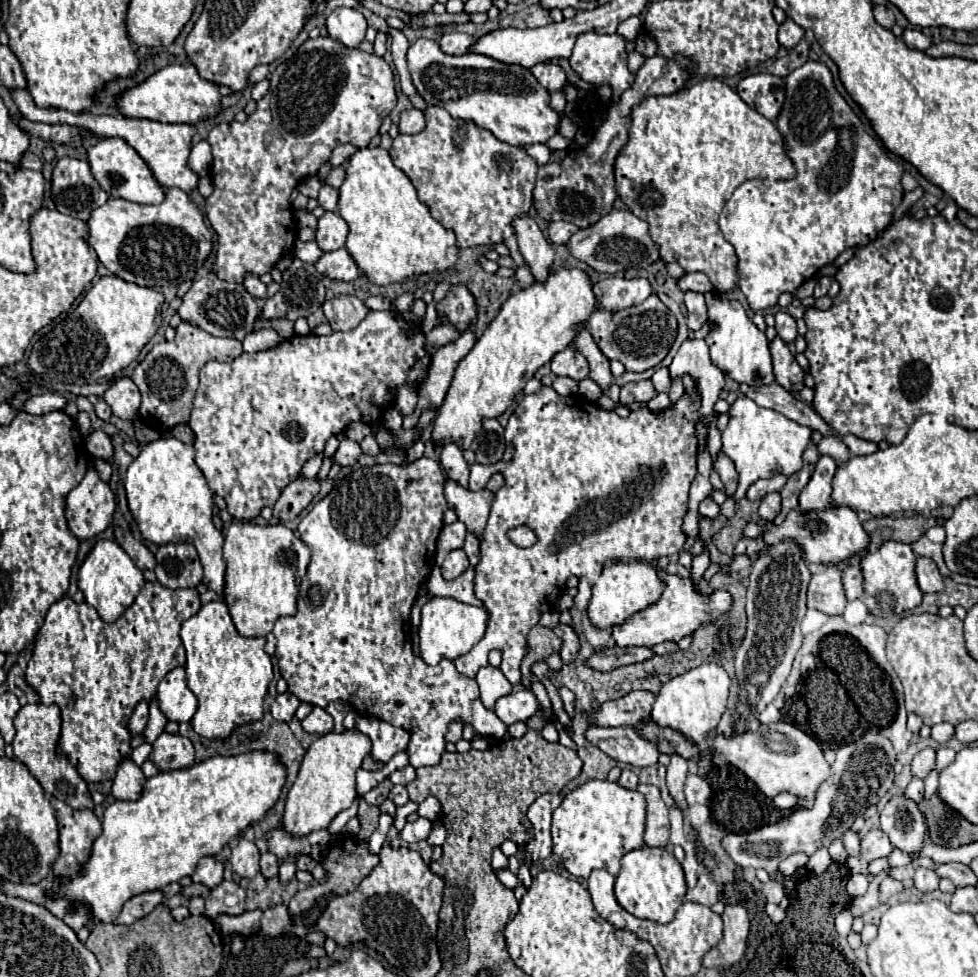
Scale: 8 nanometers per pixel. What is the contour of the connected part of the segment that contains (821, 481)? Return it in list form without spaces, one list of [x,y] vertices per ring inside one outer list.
[[[821,456],[809,484],[799,494],[799,510],[813,512],[825,510],[831,504],[831,480],[835,476],[837,462],[831,456]]]

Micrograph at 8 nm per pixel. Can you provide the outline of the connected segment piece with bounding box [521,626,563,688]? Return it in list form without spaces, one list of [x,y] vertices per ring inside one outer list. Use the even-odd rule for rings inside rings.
[[[535,626],[535,628],[529,632],[529,644],[531,644],[531,652],[525,656],[523,666],[521,666],[521,672],[523,672],[521,684],[523,684],[525,688],[531,688],[531,678],[533,678],[531,668],[533,668],[533,664],[535,664],[535,662],[543,662],[543,660],[547,660],[551,654],[559,652],[563,640],[561,640],[559,636],[555,636],[555,632],[553,632],[551,628]]]

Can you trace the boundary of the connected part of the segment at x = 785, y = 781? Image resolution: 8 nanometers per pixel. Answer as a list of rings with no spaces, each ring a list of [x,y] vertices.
[[[785,721],[761,726],[759,732],[745,732],[731,738],[717,736],[713,746],[719,756],[737,766],[749,780],[753,780],[767,798],[775,798],[781,792],[795,794],[801,800],[815,798],[817,788],[829,776],[829,764],[817,742],[797,725]]]

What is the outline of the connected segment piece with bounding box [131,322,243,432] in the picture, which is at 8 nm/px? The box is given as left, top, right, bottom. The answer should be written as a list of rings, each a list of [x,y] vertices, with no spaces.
[[[181,322],[177,326],[175,340],[155,344],[131,376],[131,380],[139,386],[143,396],[141,410],[139,410],[143,424],[157,432],[167,432],[177,424],[187,424],[193,408],[193,396],[199,384],[199,370],[209,360],[231,362],[241,354],[243,354],[243,348],[239,340],[207,336],[207,332],[199,328],[191,328],[189,324]]]

